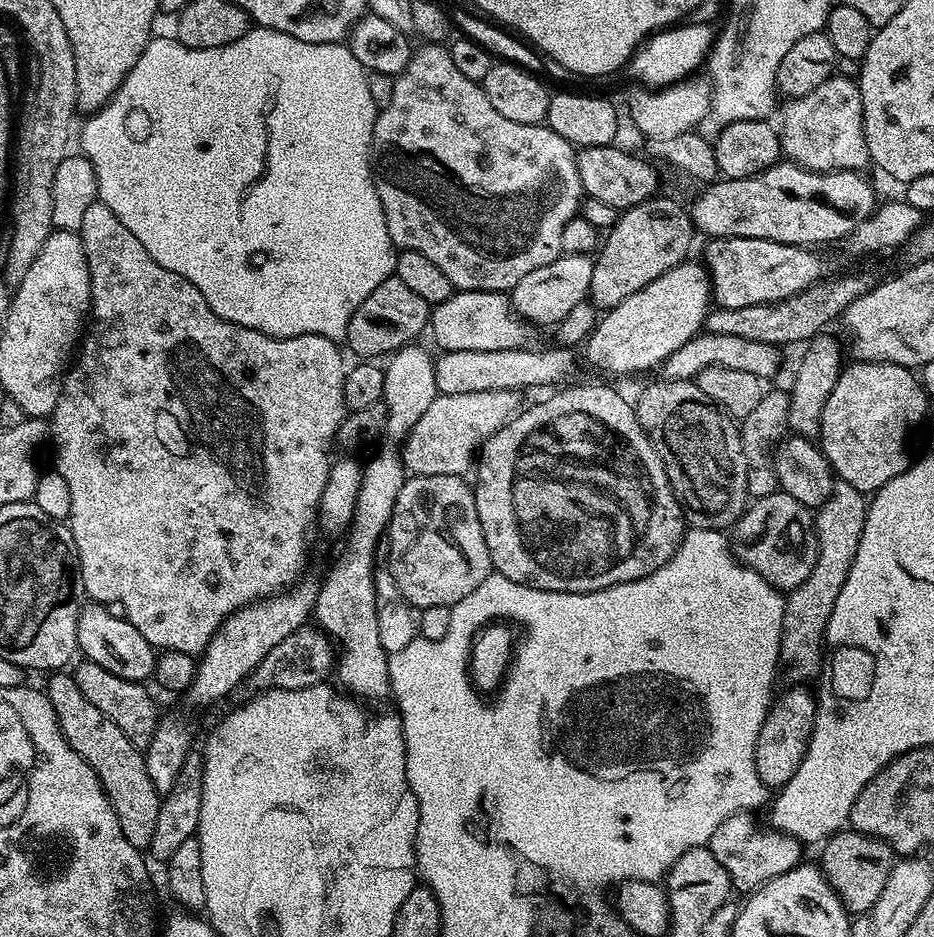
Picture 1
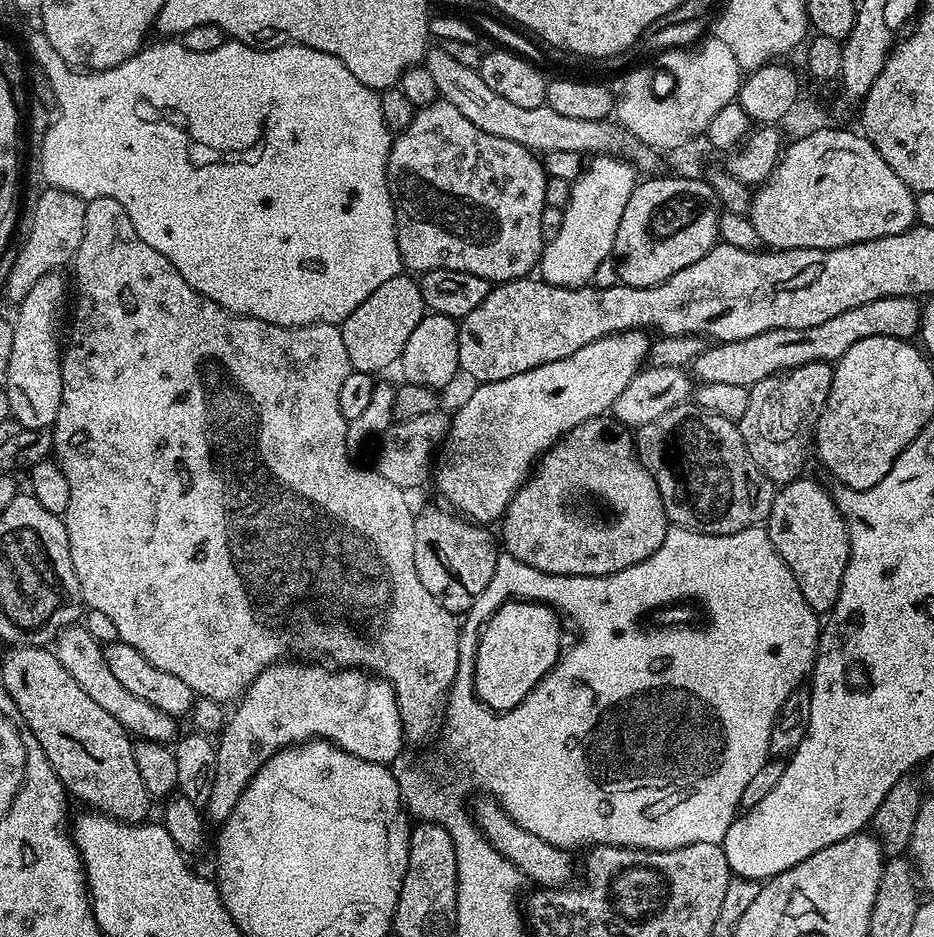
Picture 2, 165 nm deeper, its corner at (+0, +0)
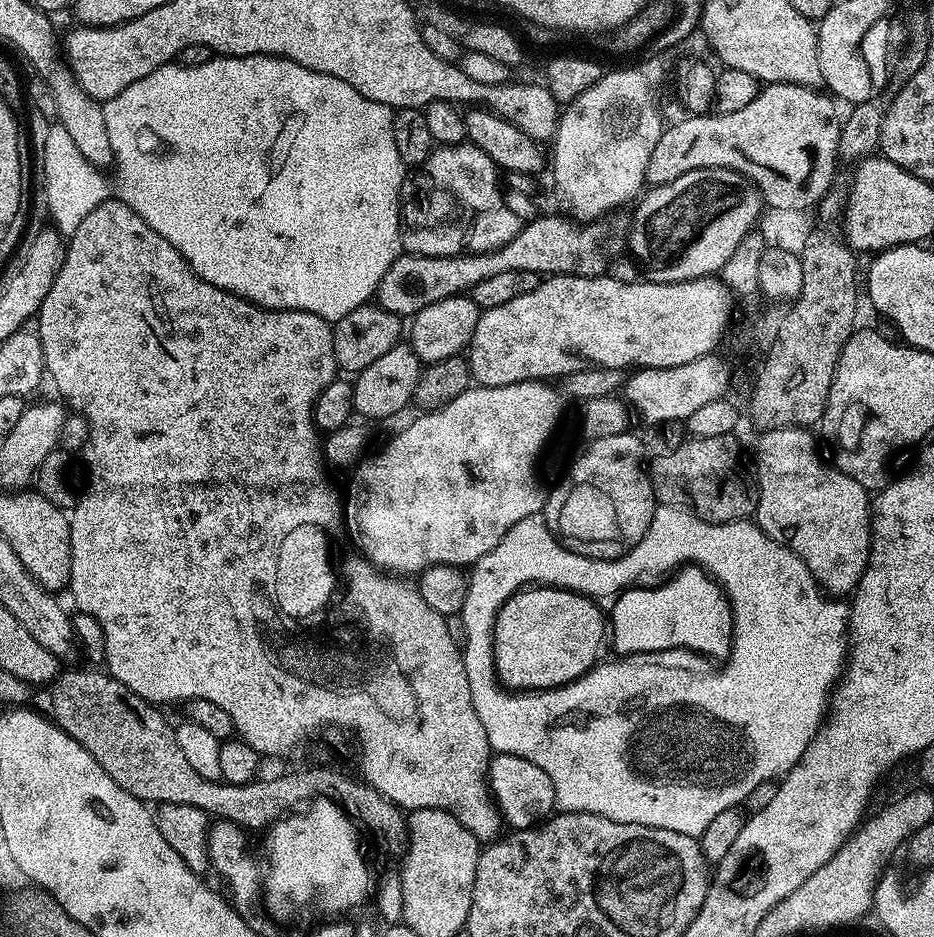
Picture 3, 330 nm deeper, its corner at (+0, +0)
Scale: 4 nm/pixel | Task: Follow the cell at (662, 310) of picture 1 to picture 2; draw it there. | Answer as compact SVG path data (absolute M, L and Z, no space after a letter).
M647 331L617 332L614 336L590 342L590 346L582 346L582 350L574 350L572 356L558 362L546 362L534 370L526 370L498 382L477 383L476 389L457 410L456 417L451 417L446 437L448 452L439 453L434 468L437 490L449 500L447 503L459 515L485 526L491 525L491 520L499 521L520 485L533 471L538 458L556 441L563 440L571 428L595 416L603 416L611 409L618 394L626 390L630 378L634 378L645 367L649 345L650 336Z

